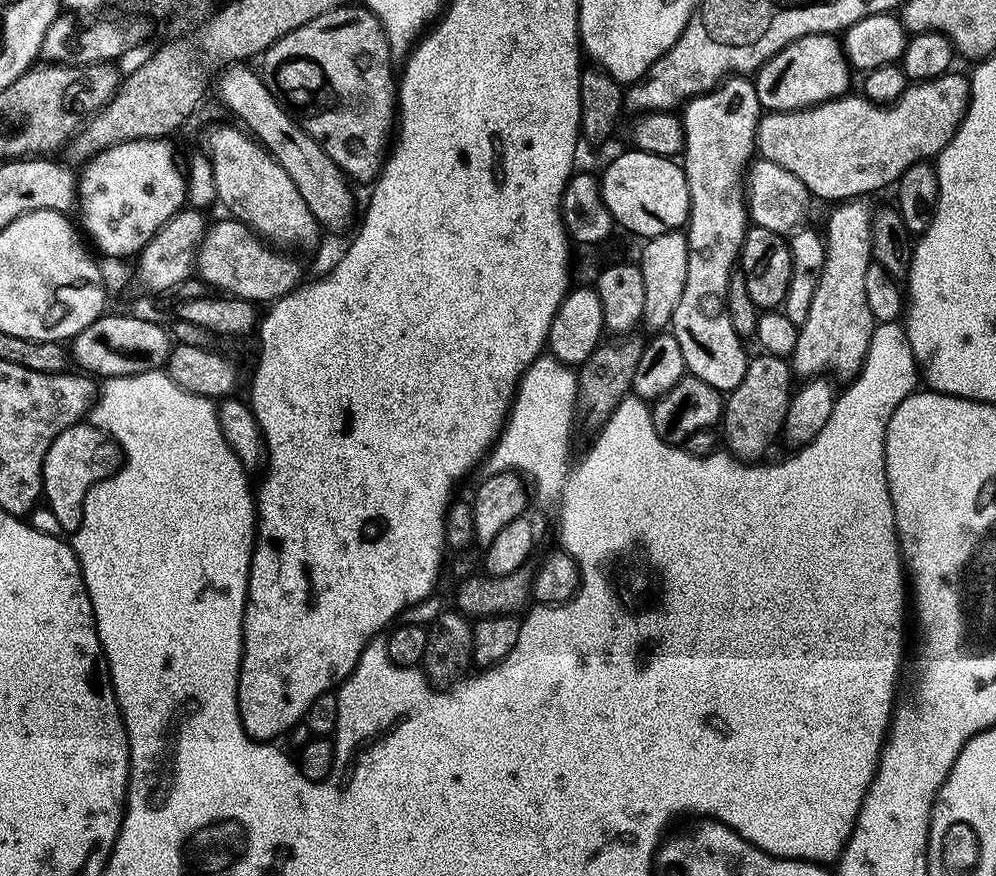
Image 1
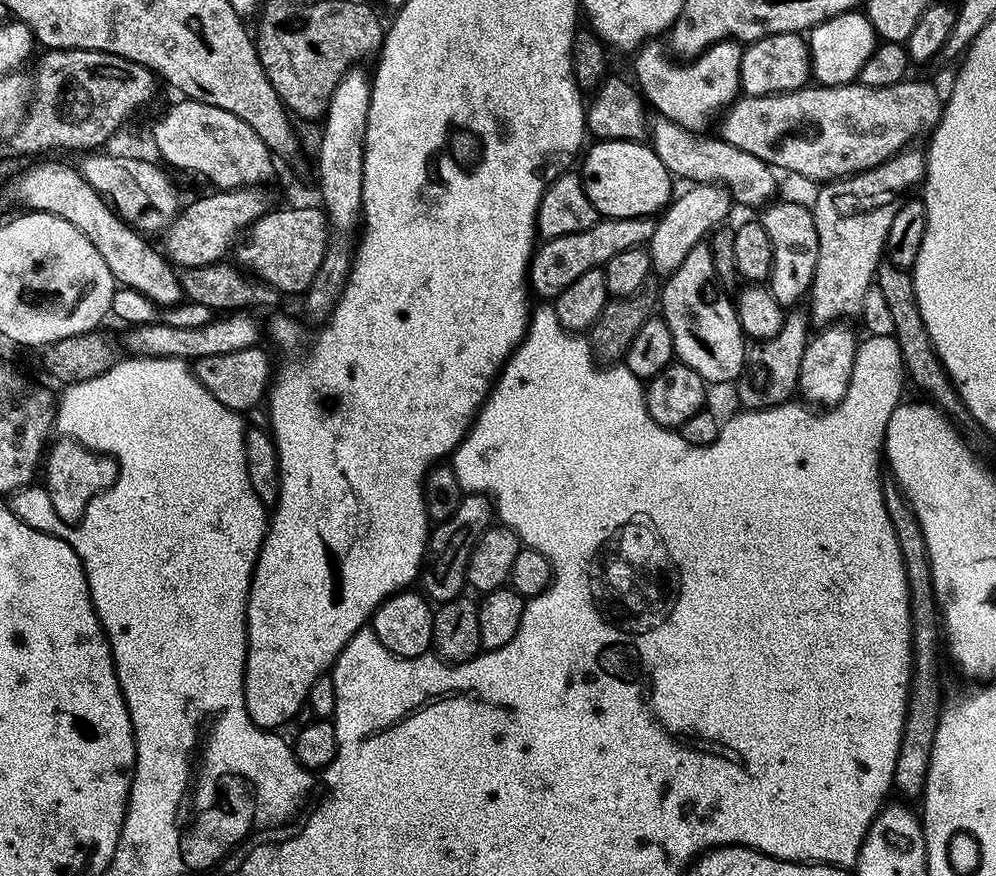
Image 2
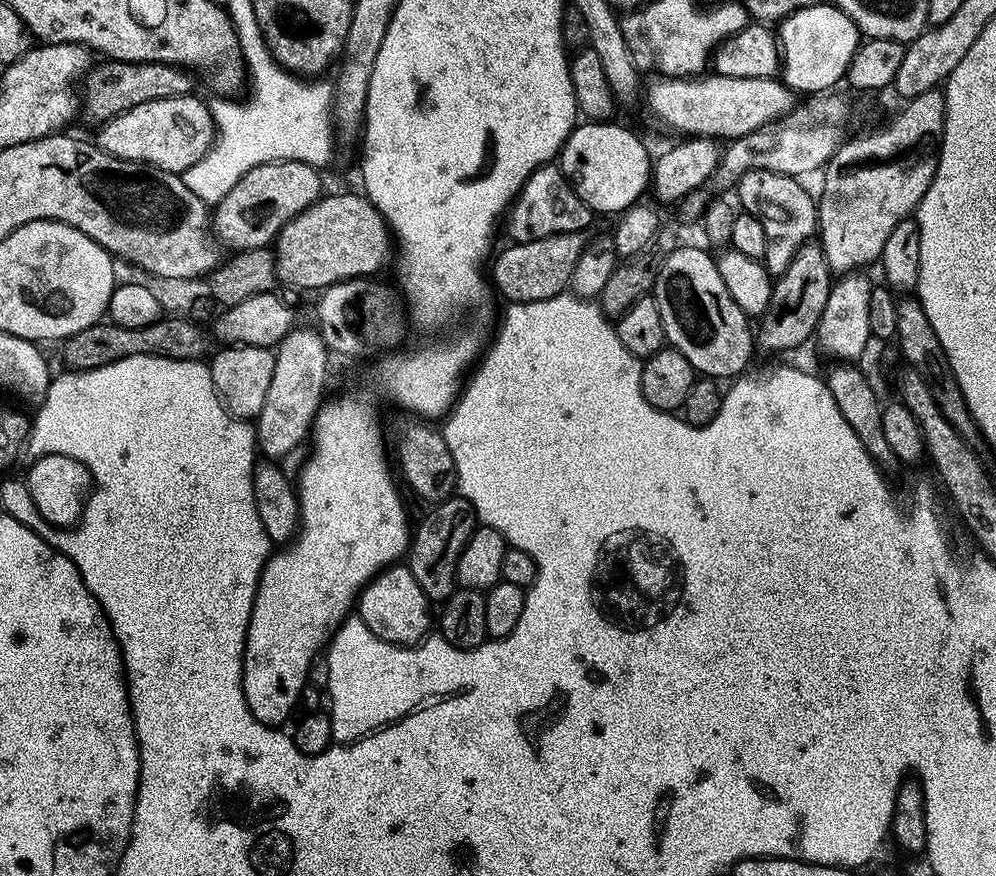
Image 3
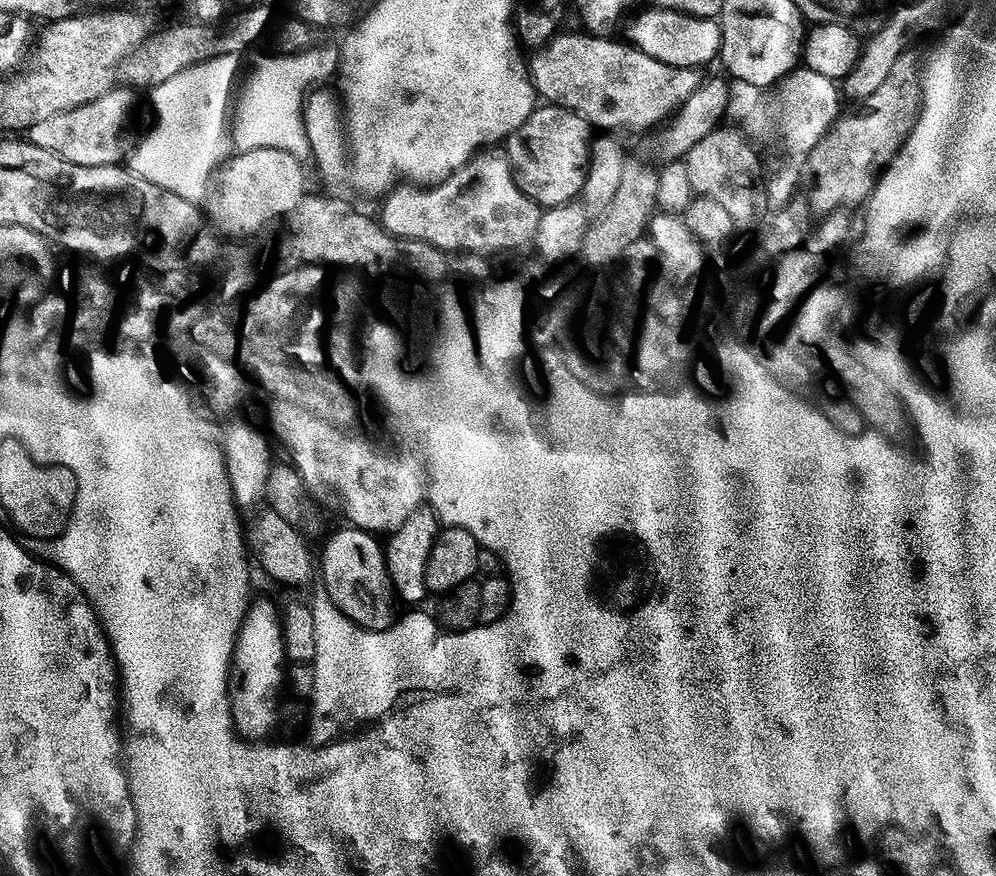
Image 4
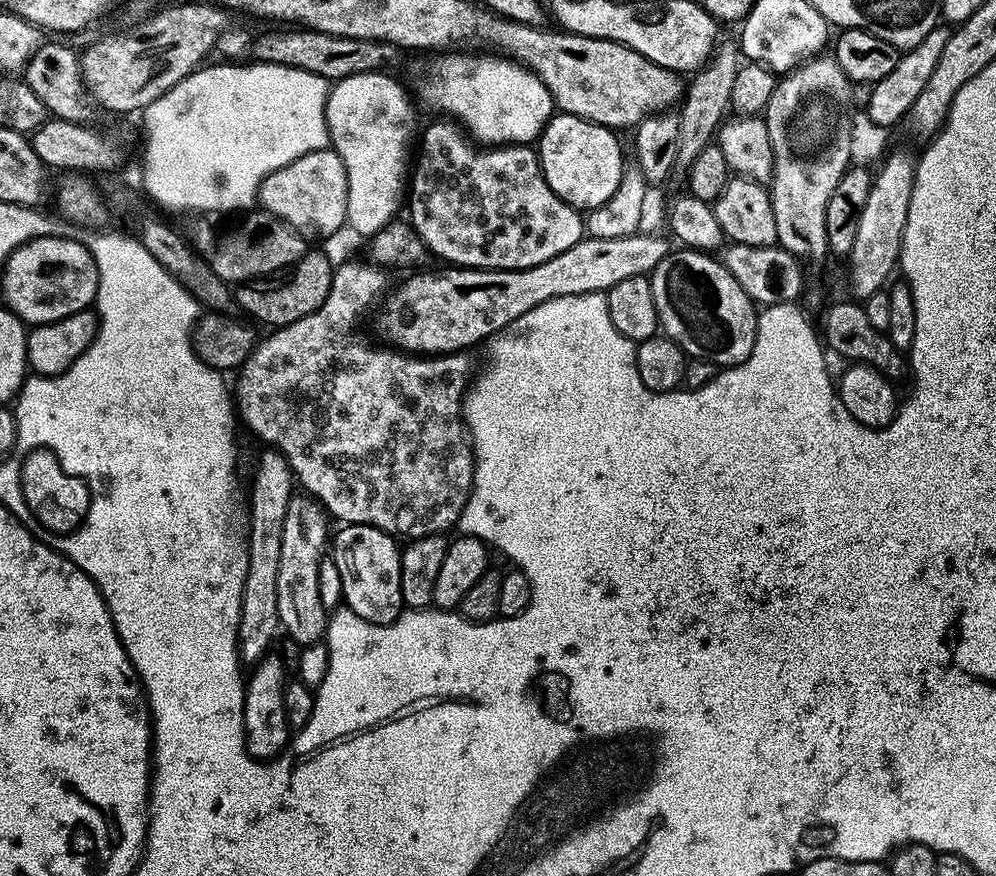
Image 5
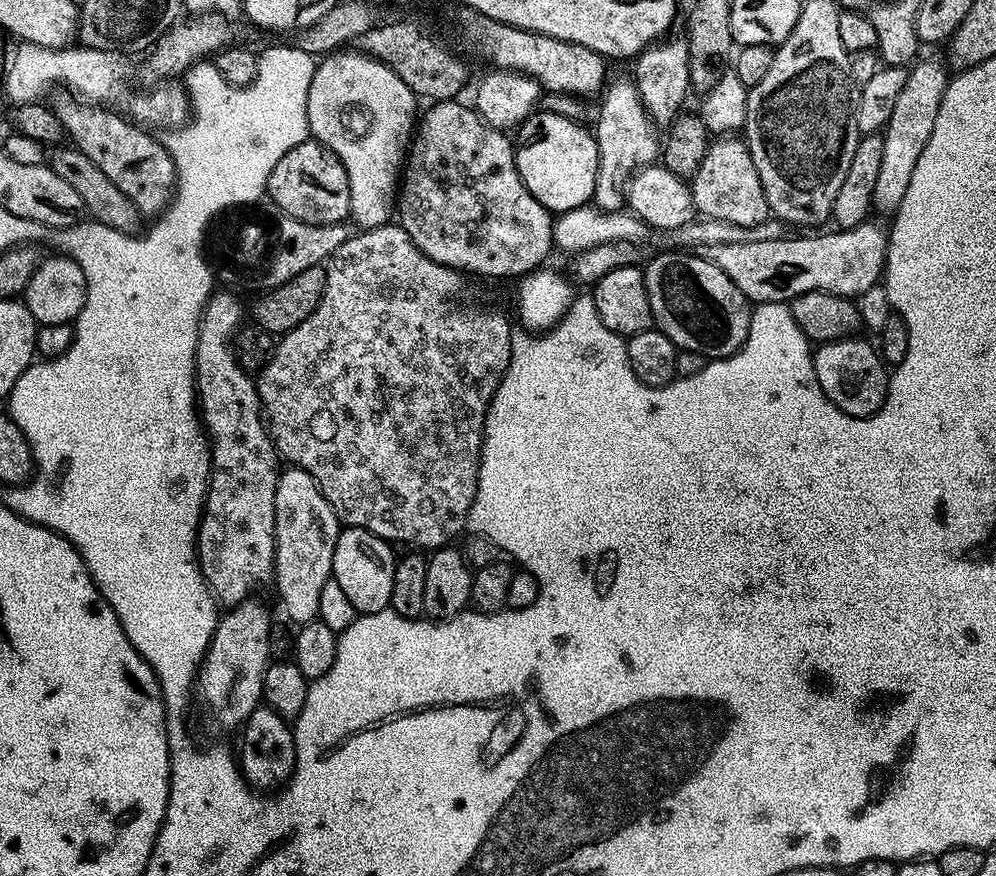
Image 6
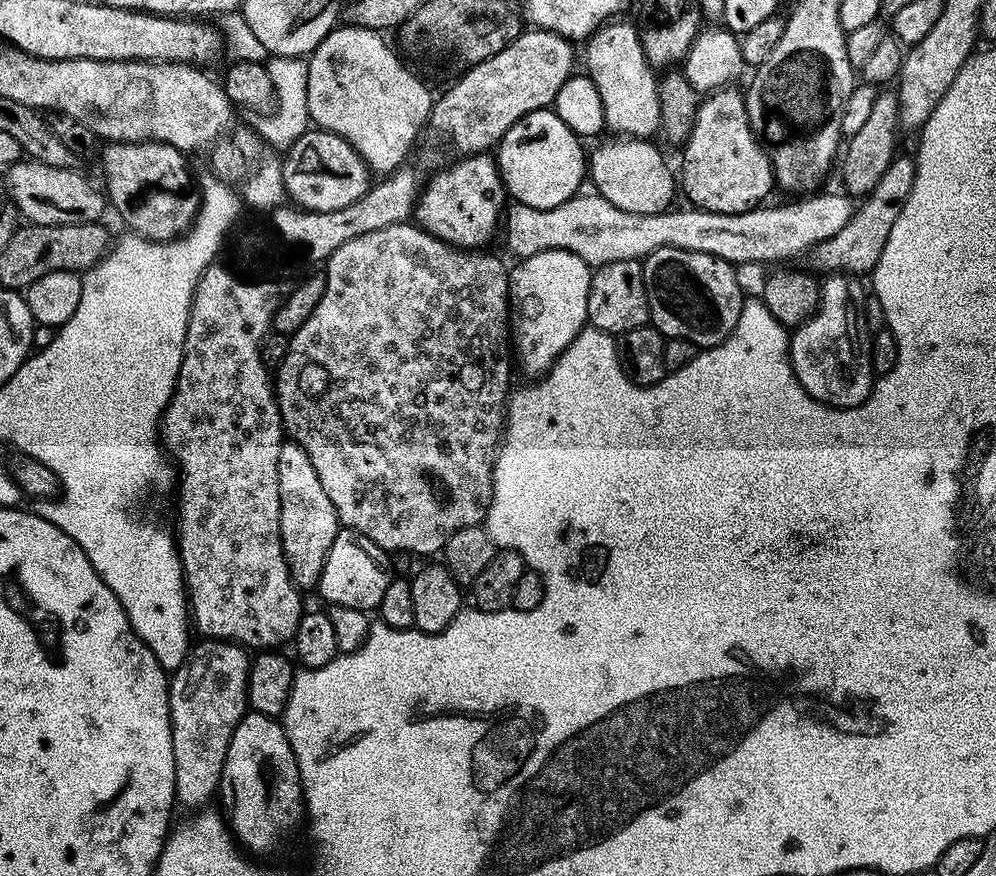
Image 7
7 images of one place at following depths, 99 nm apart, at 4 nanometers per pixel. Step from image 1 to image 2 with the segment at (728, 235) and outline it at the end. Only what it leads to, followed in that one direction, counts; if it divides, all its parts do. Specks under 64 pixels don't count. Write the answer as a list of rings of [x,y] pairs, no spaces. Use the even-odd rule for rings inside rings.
[[[723,40],[709,46],[701,56],[687,62],[676,62],[680,64],[671,64],[668,61],[669,49],[656,43],[660,42],[641,44],[635,53],[635,83],[643,99],[652,108],[656,107],[663,119],[682,126],[688,132],[703,133],[704,127],[712,119],[715,121],[722,110],[727,109],[741,95],[740,63],[744,48],[735,40]],[[704,242],[696,244],[676,272],[663,282],[659,307],[674,338],[675,359],[694,369],[709,385],[735,381],[744,371],[746,337],[740,329],[735,303],[716,282],[711,247]]]

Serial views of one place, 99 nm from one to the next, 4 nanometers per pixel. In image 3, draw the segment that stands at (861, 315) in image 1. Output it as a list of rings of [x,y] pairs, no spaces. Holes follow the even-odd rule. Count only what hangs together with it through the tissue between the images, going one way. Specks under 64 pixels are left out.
[[[876,168],[876,172],[848,172],[848,176],[832,176],[832,180],[822,180],[822,182],[828,185],[828,196],[818,196],[818,243],[824,250],[824,257],[828,267],[836,274],[855,273],[857,270],[863,269],[860,268],[863,264],[875,265],[886,246],[886,238],[890,238],[890,230],[894,230],[896,224],[909,219],[917,209],[913,206],[912,200],[917,200],[916,196],[922,199],[923,196],[920,195],[920,192],[926,194],[924,189],[924,168],[920,168],[920,172],[916,172],[916,180],[908,180],[908,172],[904,172],[904,168]]]

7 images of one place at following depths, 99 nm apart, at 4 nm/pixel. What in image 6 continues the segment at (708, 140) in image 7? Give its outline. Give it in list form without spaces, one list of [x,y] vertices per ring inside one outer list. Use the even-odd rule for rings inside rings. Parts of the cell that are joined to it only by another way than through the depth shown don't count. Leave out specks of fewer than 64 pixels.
[[[724,134],[709,143],[702,166],[698,166],[690,178],[692,206],[701,217],[730,222],[746,229],[755,228],[769,219],[768,203],[747,143],[735,138],[735,135]]]

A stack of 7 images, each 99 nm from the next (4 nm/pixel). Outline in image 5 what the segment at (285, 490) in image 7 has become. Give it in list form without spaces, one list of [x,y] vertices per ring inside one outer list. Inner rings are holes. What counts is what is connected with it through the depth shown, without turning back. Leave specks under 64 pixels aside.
[[[296,494],[293,495],[292,500],[289,501],[286,506],[286,520],[282,526],[282,558],[278,558],[278,618],[280,619],[280,627],[286,633],[290,639],[296,643],[296,646],[303,646],[306,644],[318,644],[325,639],[326,629],[328,627],[328,618],[330,615],[329,609],[324,608],[322,604],[321,595],[318,594],[318,574],[319,564],[322,563],[326,557],[326,549],[330,544],[330,532],[328,536],[328,523],[330,523],[329,517],[326,515],[319,500],[307,495],[307,494]]]

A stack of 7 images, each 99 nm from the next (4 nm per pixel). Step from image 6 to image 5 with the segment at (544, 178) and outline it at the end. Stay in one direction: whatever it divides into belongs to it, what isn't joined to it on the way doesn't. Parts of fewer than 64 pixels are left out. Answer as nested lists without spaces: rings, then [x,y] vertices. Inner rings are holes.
[[[553,115],[538,137],[540,170],[546,185],[572,208],[591,210],[602,206],[618,188],[624,173],[624,154],[611,128],[577,116]]]

